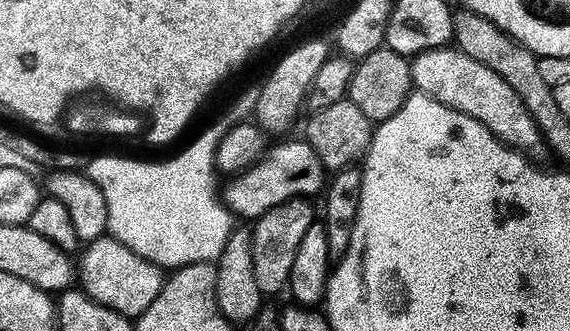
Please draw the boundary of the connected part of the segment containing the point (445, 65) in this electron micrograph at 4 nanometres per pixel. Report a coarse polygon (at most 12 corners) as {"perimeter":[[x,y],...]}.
{"perimeter":[[456,47],[418,53],[418,93],[526,155],[543,142],[491,67]]}

